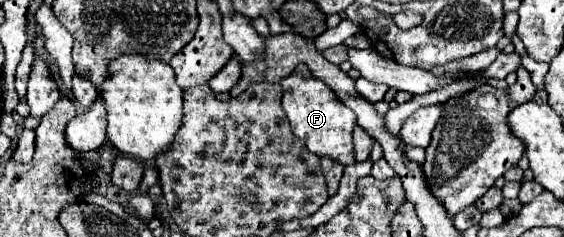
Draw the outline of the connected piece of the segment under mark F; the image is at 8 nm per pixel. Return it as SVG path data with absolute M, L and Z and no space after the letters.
M300 63L292 75L280 81L282 85L282 107L292 125L294 135L300 141L308 141L308 151L318 157L336 159L342 165L354 163L354 147L352 147L352 129L356 125L356 115L340 103L340 99L312 73L304 63Z

